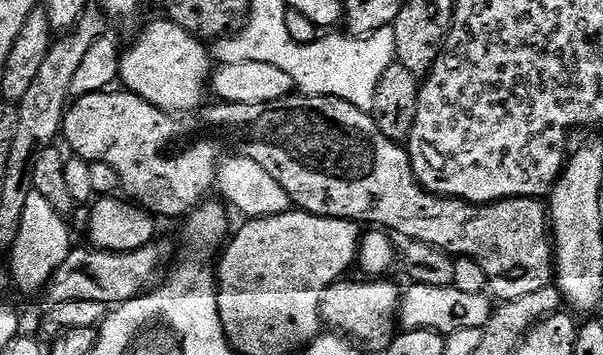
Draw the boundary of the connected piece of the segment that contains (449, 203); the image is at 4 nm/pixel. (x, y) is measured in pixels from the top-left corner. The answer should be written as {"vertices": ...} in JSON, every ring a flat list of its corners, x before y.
{"vertices":[[116,89,79,95,64,112,62,138,68,141,67,149,72,149,75,157,83,158,88,163,110,164,110,168,118,172,123,193,153,216,183,219,211,195,208,193,213,193,222,153,212,134,221,130,232,137,237,155,257,161,278,180,291,201,308,214,351,218,357,224,372,222,368,224,388,232,397,230,402,237,413,238,416,244,431,246,433,251,474,260,482,264,482,272,486,272,490,280,491,293,506,302,518,300,518,296,530,296,530,292,538,292,538,288,553,285,554,239,550,229,550,210,541,199,504,198,500,202,477,204,464,202,461,198,441,198,438,194,431,194,417,182,407,149,387,138,369,111,359,110,346,100,289,96,281,102,266,104,229,102,215,104,210,110,201,109,198,116,180,117,160,111,137,95]]}

